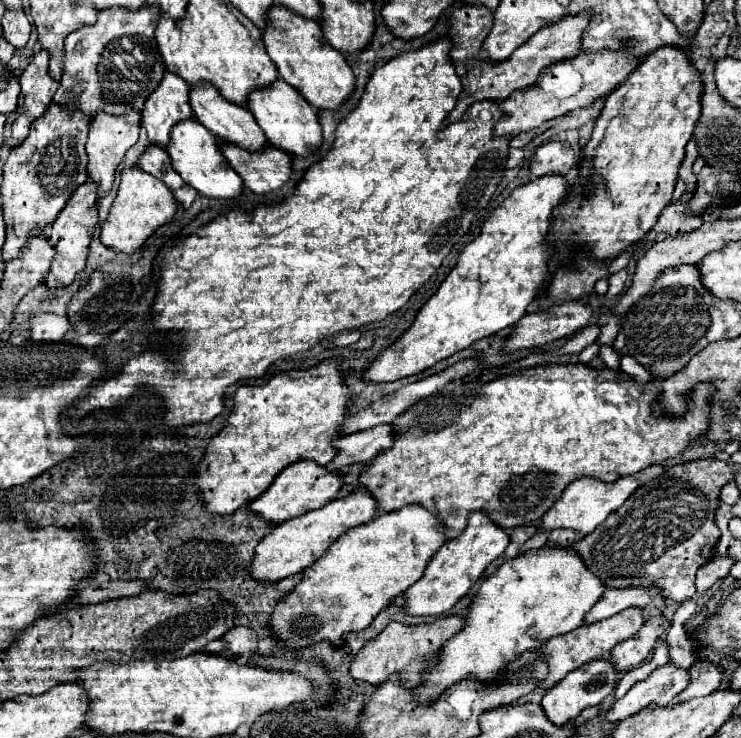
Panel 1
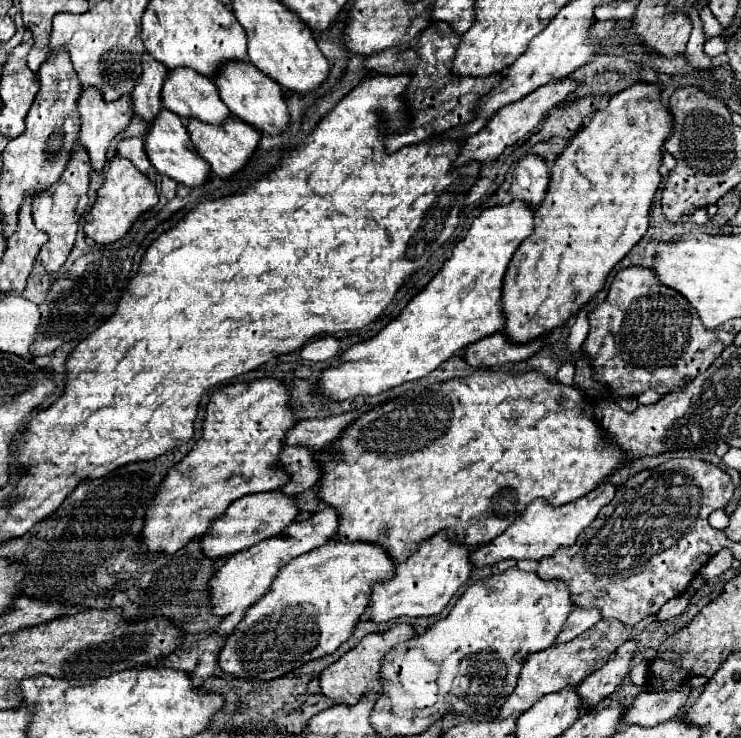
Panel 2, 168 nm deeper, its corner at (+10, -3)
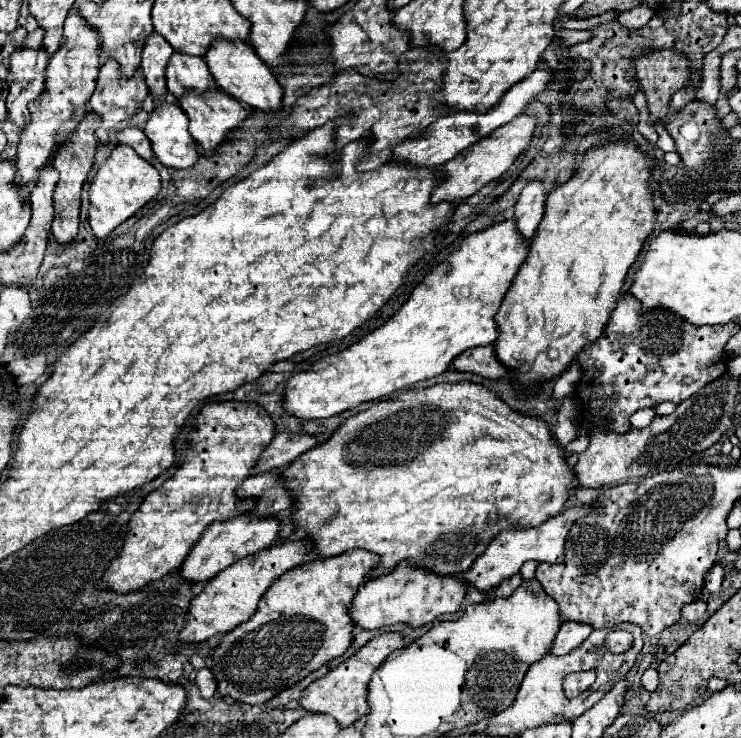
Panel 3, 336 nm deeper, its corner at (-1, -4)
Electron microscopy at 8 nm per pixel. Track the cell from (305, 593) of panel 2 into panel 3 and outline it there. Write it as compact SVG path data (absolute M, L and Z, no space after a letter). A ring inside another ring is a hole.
M347 550L339 556L305 562L279 576L259 600L257 612L227 632L213 652L211 670L219 694L235 702L263 704L309 672L343 656L353 642L355 622L349 608L355 592L379 562L379 556L369 550Z

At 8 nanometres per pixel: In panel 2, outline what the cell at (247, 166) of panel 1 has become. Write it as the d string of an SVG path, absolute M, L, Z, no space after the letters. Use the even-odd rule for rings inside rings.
M230 115L220 125L210 125L196 117L188 117L186 129L188 129L188 135L190 135L198 155L210 163L212 173L218 177L230 177L232 173L242 169L260 141L260 133L254 127L250 127L248 123L244 123L242 119L238 119L236 115Z

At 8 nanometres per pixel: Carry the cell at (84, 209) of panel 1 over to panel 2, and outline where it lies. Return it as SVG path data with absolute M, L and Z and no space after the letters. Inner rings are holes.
M76 143L72 149L70 163L68 163L66 171L60 175L60 181L54 187L48 187L34 195L32 205L34 205L36 227L44 229L44 233L48 235L48 241L40 249L40 261L46 267L46 271L58 271L72 251L76 231L78 231L78 221L88 207L88 175L90 175L90 171L92 171L92 165L90 165L88 153L82 143Z

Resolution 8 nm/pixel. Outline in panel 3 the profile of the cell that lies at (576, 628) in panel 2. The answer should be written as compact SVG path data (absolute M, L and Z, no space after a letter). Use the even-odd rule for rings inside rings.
M563 622L557 636L555 636L555 644L551 646L551 654L555 656L563 656L567 652L571 652L573 648L577 648L589 634L591 634L591 626L589 624L575 624L575 622Z

